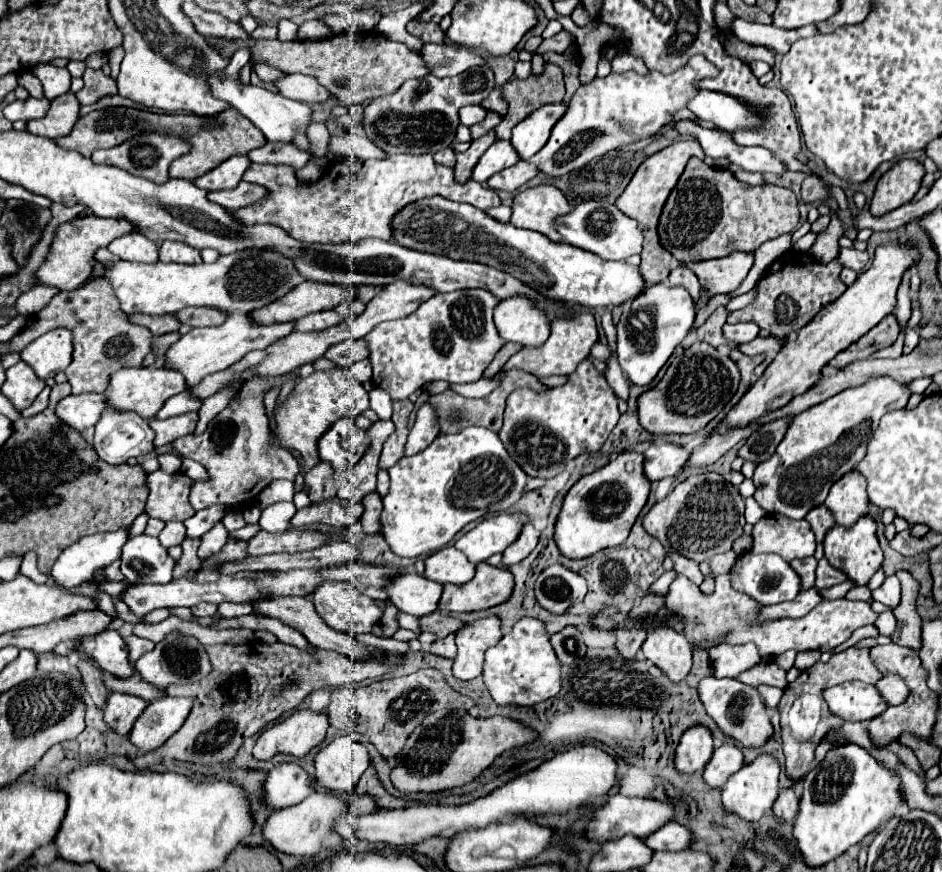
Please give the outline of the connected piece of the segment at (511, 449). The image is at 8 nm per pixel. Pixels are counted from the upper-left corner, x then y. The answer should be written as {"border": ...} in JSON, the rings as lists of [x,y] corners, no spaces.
{"border":[[[583,360],[563,386],[541,392],[527,386],[515,388],[507,398],[503,428],[497,434],[509,456],[527,476],[553,478],[563,470],[567,460],[573,460],[583,452],[599,452],[617,426],[617,420],[619,410],[615,392],[591,360]]]}

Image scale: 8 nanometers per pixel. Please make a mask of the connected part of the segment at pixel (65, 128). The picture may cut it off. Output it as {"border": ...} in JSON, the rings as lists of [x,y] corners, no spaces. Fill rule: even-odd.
{"border":[[[67,92],[51,102],[51,108],[45,118],[27,122],[27,130],[37,136],[45,136],[51,140],[57,140],[61,136],[67,136],[73,130],[73,124],[81,118],[79,116],[79,100],[73,92]]]}

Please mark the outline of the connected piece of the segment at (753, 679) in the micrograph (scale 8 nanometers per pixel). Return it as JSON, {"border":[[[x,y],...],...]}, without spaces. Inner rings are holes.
{"border":[[[775,662],[771,664],[757,664],[755,668],[741,672],[737,676],[739,682],[749,684],[749,686],[759,686],[759,684],[767,684],[767,686],[777,686],[777,688],[785,688],[785,670],[779,668]]]}

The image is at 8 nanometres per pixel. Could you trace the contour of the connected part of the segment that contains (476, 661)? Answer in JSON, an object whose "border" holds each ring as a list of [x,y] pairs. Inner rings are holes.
{"border":[[[489,616],[465,626],[457,632],[457,658],[453,662],[453,676],[459,680],[473,680],[481,676],[483,654],[501,640],[501,620]]]}

